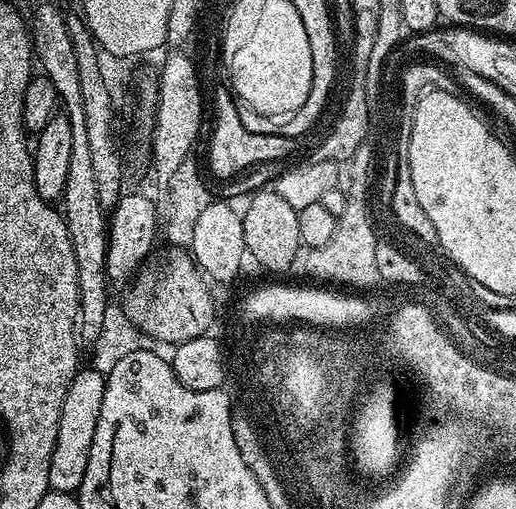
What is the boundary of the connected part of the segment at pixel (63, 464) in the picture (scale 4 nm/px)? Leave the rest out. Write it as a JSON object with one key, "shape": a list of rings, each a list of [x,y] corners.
{"shape":[[[91,366],[79,367],[72,382],[68,386],[68,394],[64,394],[64,402],[60,410],[60,422],[56,430],[56,446],[52,446],[52,462],[50,463],[50,491],[77,493],[80,482],[84,482],[84,470],[88,470],[88,454],[92,454],[92,437],[96,434],[96,421],[100,418],[100,405],[104,402],[105,375]]]}

